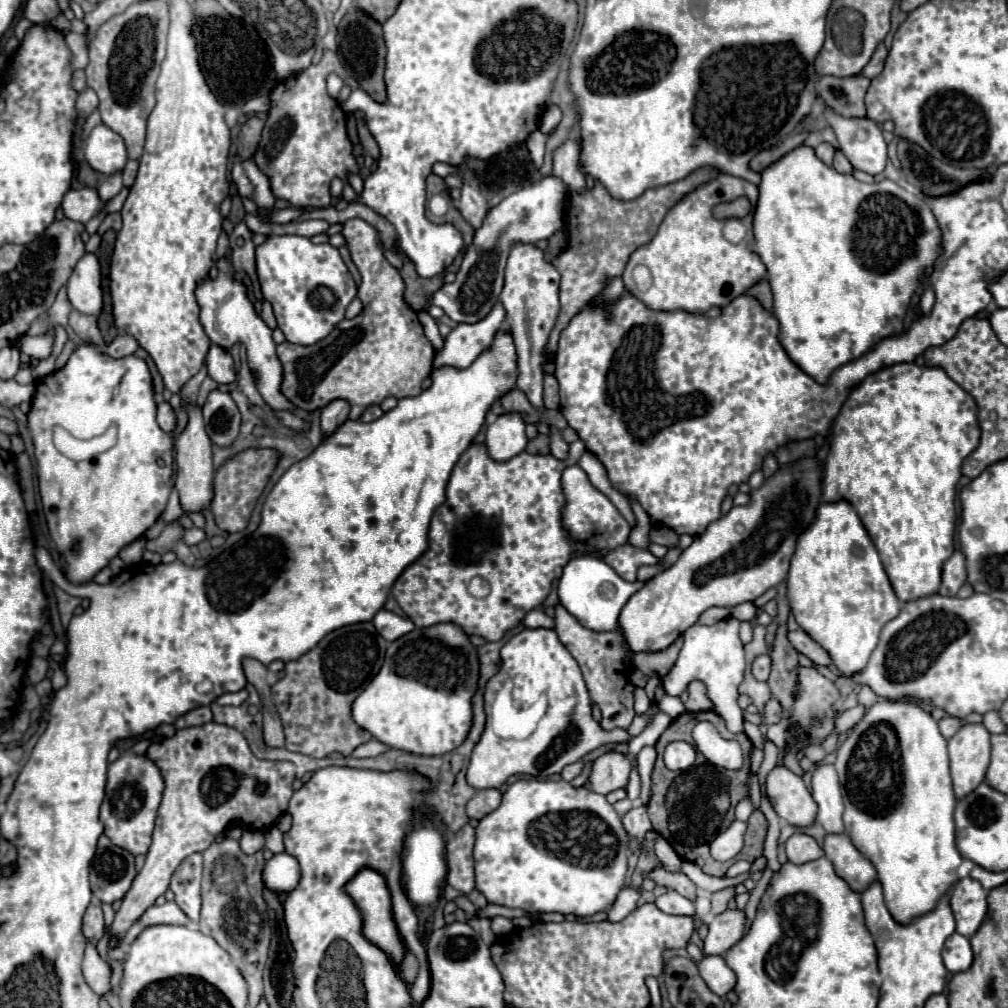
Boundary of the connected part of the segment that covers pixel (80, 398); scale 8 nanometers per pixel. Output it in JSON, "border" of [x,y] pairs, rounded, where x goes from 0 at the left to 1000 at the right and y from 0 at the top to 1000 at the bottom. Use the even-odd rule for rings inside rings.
{"border":[[[78,342],[72,352],[68,354],[66,362],[61,366],[61,368],[55,368],[51,372],[47,372],[45,376],[41,376],[37,380],[37,394],[33,394],[33,404],[27,412],[29,416],[29,428],[33,432],[33,439],[35,439],[34,447],[34,459],[36,465],[36,471],[38,474],[39,491],[41,491],[41,499],[43,499],[43,507],[45,507],[45,513],[47,513],[47,523],[49,523],[49,531],[51,535],[55,537],[55,543],[57,545],[63,545],[61,547],[61,553],[64,557],[63,561],[63,568],[64,572],[74,578],[74,580],[80,580],[80,578],[88,578],[102,563],[106,563],[106,559],[128,539],[132,539],[134,535],[138,535],[156,515],[158,511],[162,509],[164,501],[166,501],[166,493],[168,493],[168,473],[172,469],[172,436],[160,428],[160,424],[156,422],[154,418],[154,396],[152,396],[152,382],[150,382],[150,372],[148,372],[148,366],[146,366],[146,360],[142,356],[136,356],[134,352],[128,352],[128,354],[122,354],[122,356],[110,356],[106,354],[102,348],[98,348],[96,344],[92,342]],[[110,422],[116,422],[116,439],[106,447],[106,449],[100,449],[96,451],[94,455],[90,457],[70,457],[68,453],[61,451],[55,443],[53,443],[53,426],[55,424],[63,424],[66,428],[72,428],[72,434],[78,434],[78,436],[90,436],[90,430],[104,430]]]}

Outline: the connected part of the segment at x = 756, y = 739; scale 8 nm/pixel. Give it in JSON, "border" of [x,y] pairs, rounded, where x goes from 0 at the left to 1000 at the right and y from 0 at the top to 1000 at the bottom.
{"border":[[[739,715],[738,726],[750,741],[757,743],[758,741],[757,730],[755,728],[754,722],[751,719]]]}

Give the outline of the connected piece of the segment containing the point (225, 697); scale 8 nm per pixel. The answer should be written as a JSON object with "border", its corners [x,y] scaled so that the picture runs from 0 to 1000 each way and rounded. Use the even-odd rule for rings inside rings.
{"border":[[[239,684],[239,686],[235,686],[235,688],[221,688],[217,693],[215,693],[215,697],[217,699],[239,699],[239,697],[243,697],[245,695],[245,691],[247,691],[247,686],[245,684]]]}

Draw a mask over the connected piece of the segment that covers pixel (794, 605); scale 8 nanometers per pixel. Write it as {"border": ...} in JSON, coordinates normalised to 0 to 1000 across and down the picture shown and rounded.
{"border":[[[816,497],[811,503],[809,517],[791,533],[789,551],[785,555],[781,570],[781,592],[793,622],[801,626],[803,632],[807,632],[807,636],[811,636],[824,650],[826,660],[832,662],[838,672],[852,668],[860,660],[864,646],[872,638],[872,628],[876,620],[890,612],[894,600],[872,557],[864,533],[860,531],[852,511],[840,497]]]}

